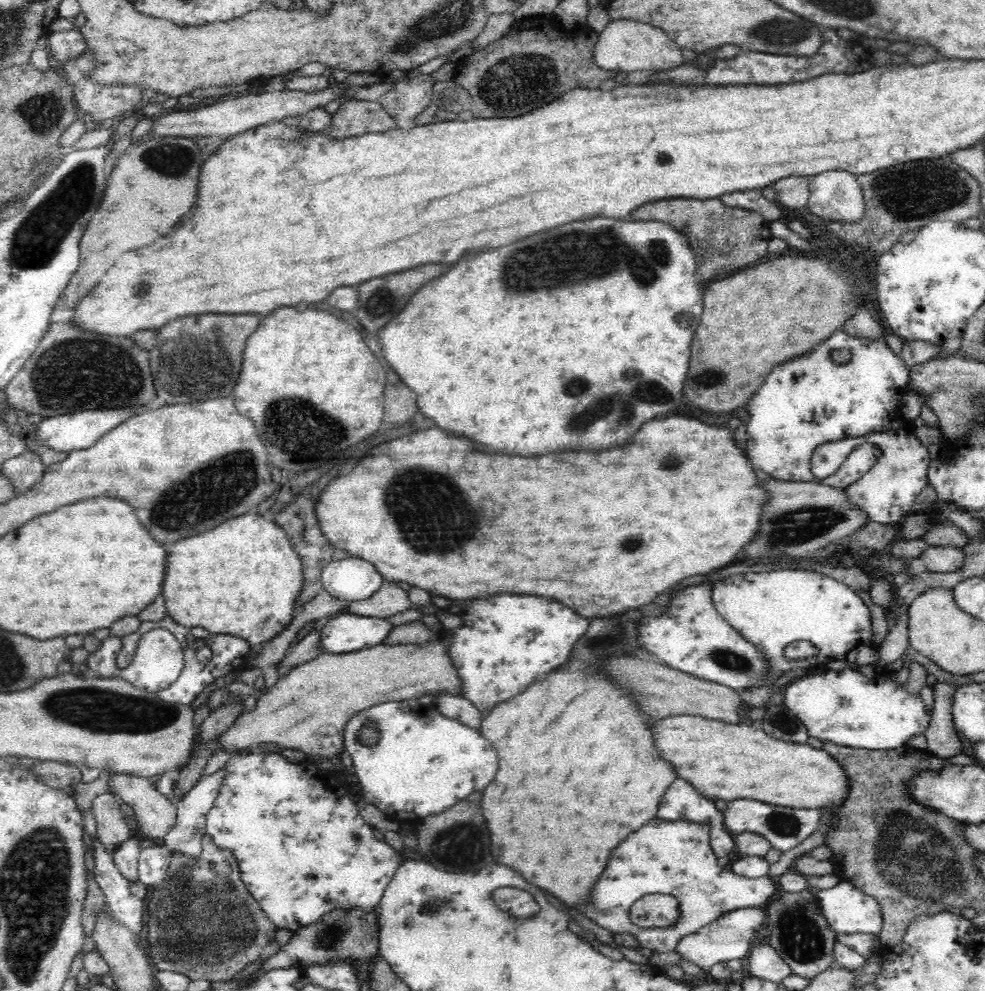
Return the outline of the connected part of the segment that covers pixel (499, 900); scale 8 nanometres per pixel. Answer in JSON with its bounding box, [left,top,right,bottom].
[492,888,540,918]

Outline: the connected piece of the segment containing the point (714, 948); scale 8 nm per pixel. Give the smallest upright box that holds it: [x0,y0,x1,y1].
[676,907,766,973]

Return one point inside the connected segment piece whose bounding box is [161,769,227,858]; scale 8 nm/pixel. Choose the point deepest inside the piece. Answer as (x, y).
(192, 810)

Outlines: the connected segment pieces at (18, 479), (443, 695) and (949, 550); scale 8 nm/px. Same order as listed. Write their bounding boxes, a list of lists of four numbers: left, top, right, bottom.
[[1,450,46,495],[433,691,485,729],[917,546,966,573]]

